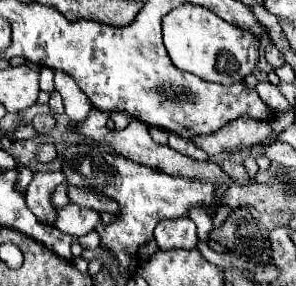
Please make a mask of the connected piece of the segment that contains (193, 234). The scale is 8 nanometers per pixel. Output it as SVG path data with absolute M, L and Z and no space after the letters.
M189 218L161 220L155 228L155 240L161 250L173 250L173 248L193 250L199 244L197 228L195 228L193 220L189 220Z

